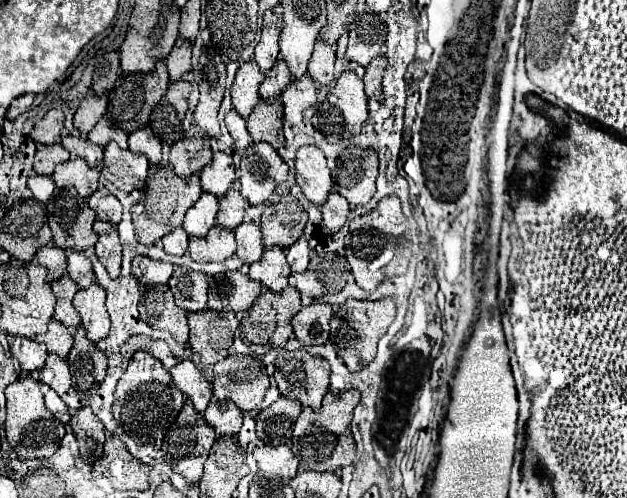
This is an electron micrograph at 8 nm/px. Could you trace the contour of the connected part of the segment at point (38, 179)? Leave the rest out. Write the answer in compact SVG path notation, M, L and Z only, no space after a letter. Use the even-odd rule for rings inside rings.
M32 174L32 176L28 178L28 188L32 190L32 194L34 194L36 200L46 202L46 200L52 196L52 192L54 192L54 180L52 180L52 176Z

